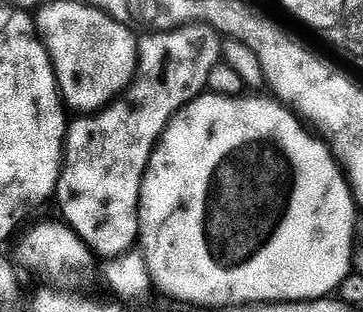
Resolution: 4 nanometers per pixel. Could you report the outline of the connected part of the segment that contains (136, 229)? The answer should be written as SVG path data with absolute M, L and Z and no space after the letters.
M177 28L175 32L157 31L156 34L160 40L152 40L148 34L139 37L136 76L132 79L132 83L129 84L127 92L100 109L99 112L77 115L75 117L77 120L73 119L68 125L64 162L60 169L60 180L56 184L54 200L55 203L60 203L60 212L64 215L61 216L63 223L67 224L80 237L80 241L86 245L89 252L95 254L97 257L115 258L117 256L123 256L125 252L133 251L134 245L140 238L140 191L142 190L142 182L144 181L144 175L148 169L152 152L156 148L156 145L160 143L162 133L168 129L168 123L207 89L210 70L214 70L214 66L221 63L222 60L222 40L220 36L212 40L213 36L208 36L208 32L185 32L183 28Z

